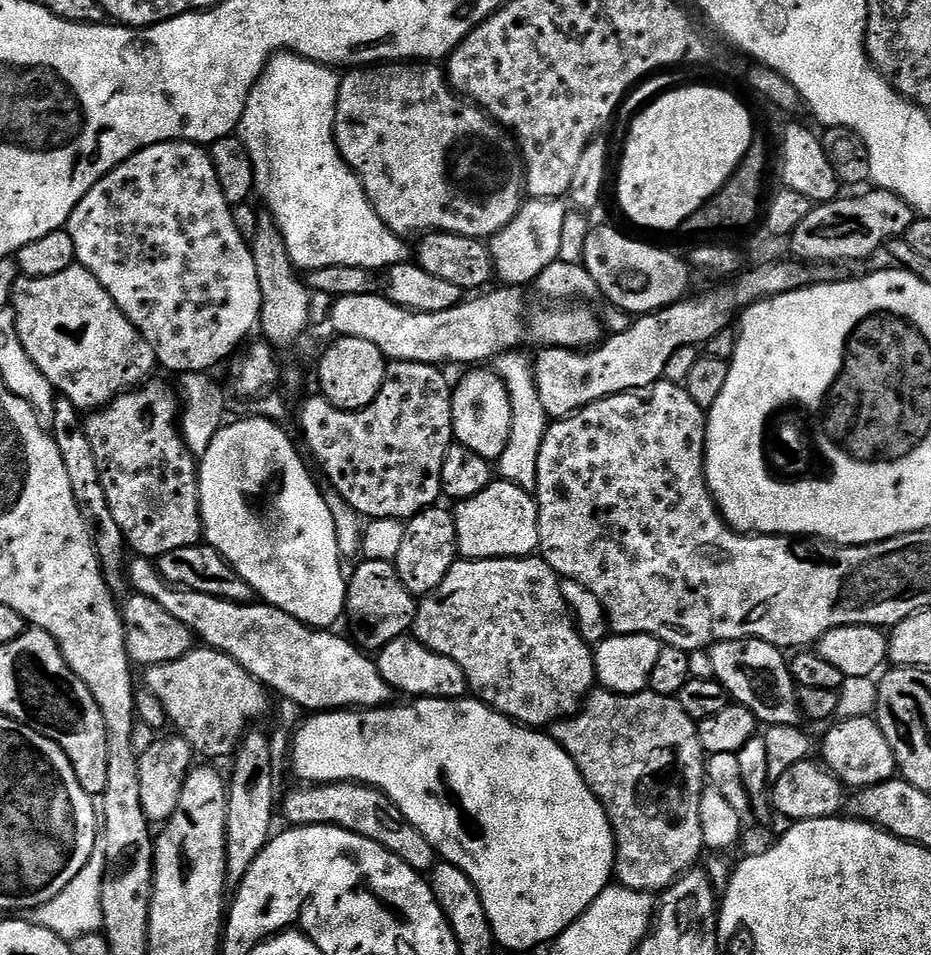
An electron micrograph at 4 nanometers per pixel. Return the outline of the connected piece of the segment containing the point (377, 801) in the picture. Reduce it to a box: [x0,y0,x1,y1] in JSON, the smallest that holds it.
[282,782,438,874]

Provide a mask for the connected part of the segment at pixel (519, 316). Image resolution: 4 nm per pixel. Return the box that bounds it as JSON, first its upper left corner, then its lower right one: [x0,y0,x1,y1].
[330,286,528,366]

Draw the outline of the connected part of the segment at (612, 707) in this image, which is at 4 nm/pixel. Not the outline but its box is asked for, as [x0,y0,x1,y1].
[550,690,750,894]

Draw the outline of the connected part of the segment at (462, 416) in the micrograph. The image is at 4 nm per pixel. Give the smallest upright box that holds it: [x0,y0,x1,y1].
[452,366,512,462]

